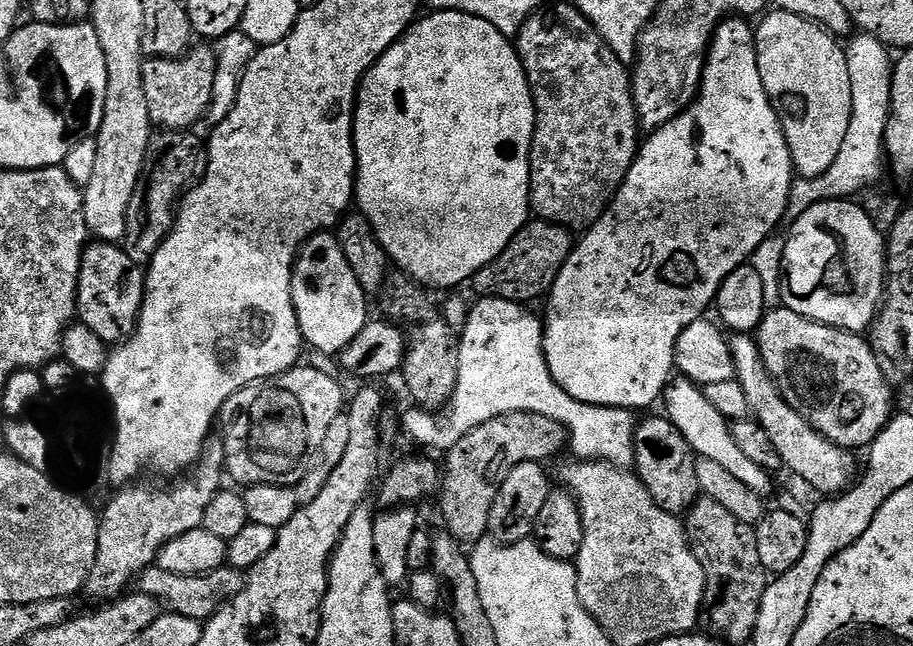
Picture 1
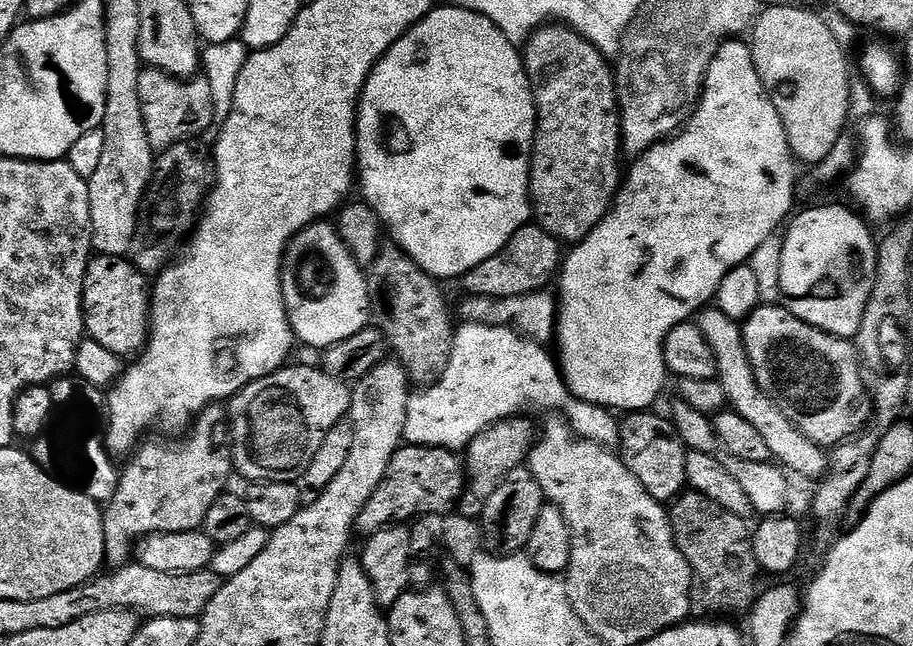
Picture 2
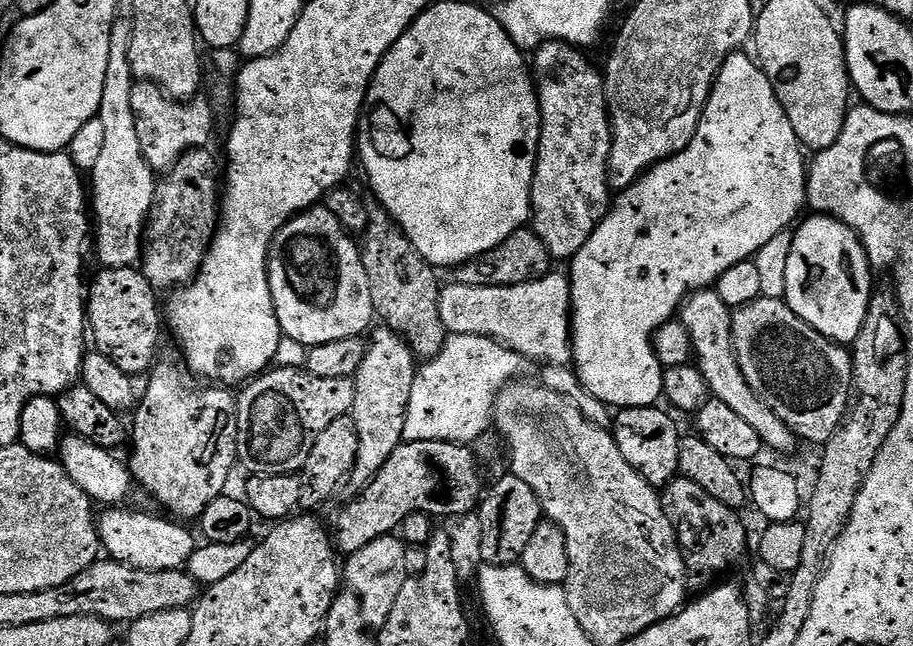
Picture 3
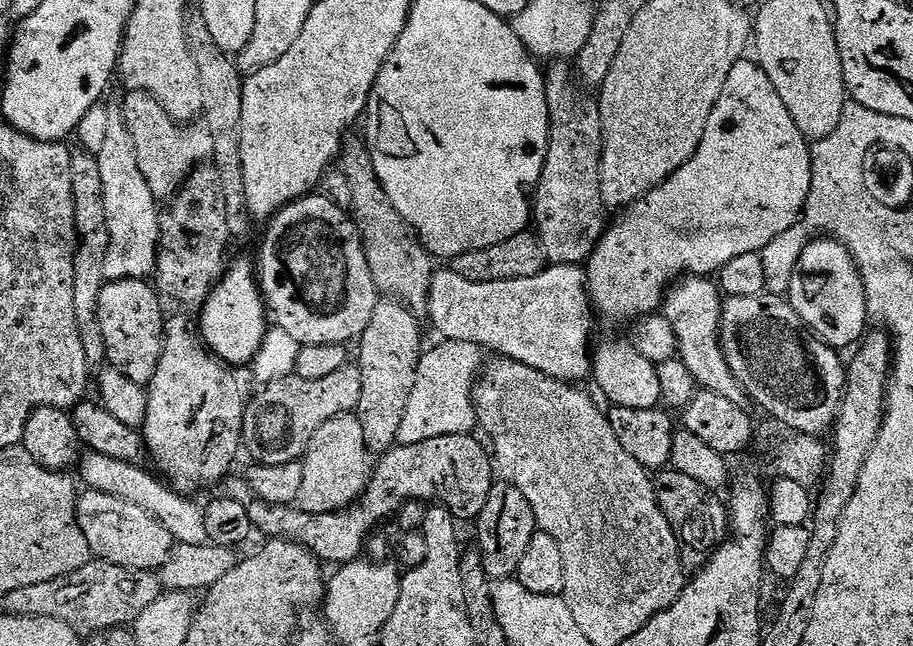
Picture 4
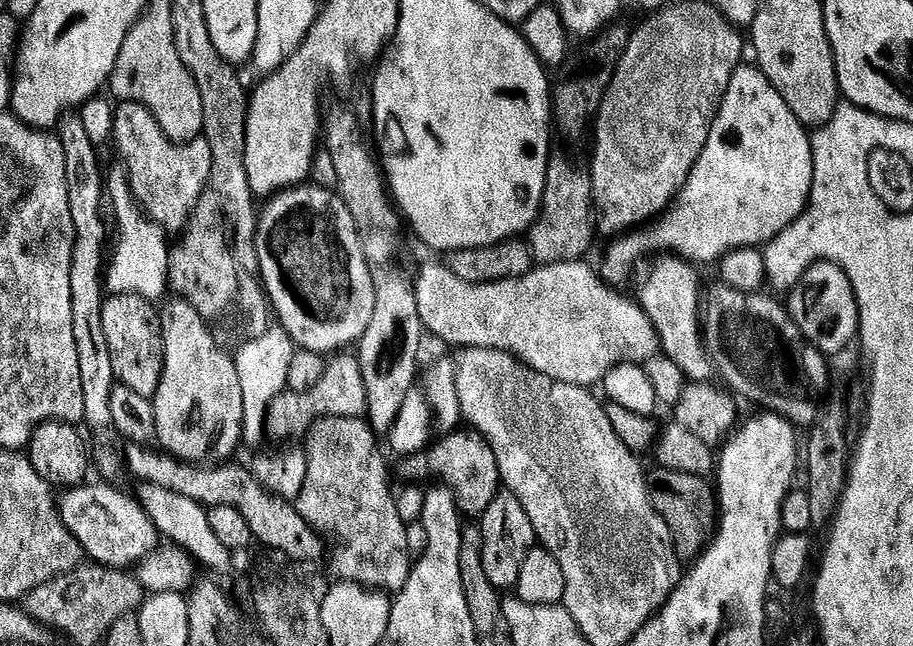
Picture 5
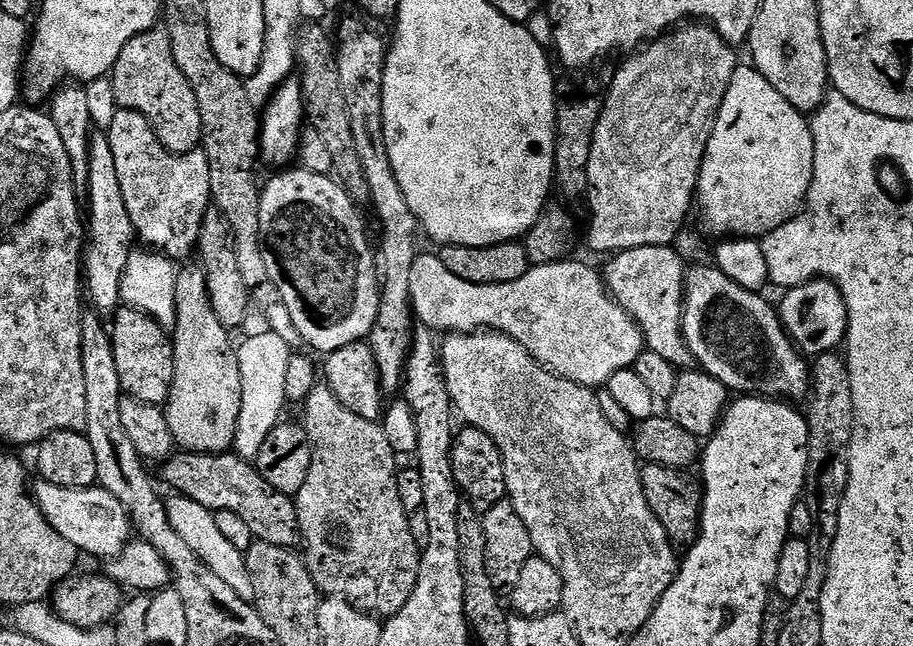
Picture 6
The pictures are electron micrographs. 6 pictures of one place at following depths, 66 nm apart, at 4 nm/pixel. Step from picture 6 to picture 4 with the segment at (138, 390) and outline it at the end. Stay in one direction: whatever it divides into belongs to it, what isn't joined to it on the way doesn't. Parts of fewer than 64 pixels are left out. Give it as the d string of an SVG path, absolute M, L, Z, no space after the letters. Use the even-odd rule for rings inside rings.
M110 280L105 284L102 294L98 294L98 323L102 326L102 339L106 342L106 360L130 382L138 382L147 386L154 378L154 370L158 370L158 362L164 349L164 321L166 311L162 305L162 297L148 280Z

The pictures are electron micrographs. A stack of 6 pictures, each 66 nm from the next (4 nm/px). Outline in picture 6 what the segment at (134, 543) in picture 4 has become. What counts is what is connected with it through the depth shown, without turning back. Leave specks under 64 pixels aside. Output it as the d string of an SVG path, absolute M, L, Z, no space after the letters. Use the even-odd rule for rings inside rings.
M40 480L34 488L36 505L42 510L46 522L66 538L66 542L74 542L77 553L88 556L101 556L107 562L119 555L123 548L133 539L134 529L122 502L114 498L105 488L93 486L82 490L66 490L62 486L54 486L50 482Z

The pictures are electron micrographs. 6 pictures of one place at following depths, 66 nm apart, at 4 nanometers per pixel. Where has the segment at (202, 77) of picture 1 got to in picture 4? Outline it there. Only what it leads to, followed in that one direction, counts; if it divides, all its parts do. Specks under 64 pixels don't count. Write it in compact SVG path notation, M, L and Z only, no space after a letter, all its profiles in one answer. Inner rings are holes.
M128 92L125 97L122 111L134 142L134 154L138 154L138 170L142 170L142 178L146 178L157 201L171 201L189 174L201 164L211 161L214 134L210 134L207 123L181 122L170 118L170 114L166 114L166 110L150 94Z

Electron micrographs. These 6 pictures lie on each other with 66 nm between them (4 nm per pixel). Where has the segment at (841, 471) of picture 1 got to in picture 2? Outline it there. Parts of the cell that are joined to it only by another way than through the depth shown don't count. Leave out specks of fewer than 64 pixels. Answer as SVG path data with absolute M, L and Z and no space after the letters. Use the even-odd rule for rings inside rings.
M709 306L699 313L698 326L706 342L710 342L710 350L714 350L716 376L724 388L724 399L731 411L742 414L742 418L746 418L746 422L750 422L750 426L758 430L758 435L766 441L772 460L779 467L787 470L793 477L805 476L813 482L819 481L828 471L829 453L806 438L806 434L802 434L802 430L798 430L796 424L790 422L790 418L786 418L778 405L760 389L750 366L750 358L746 354L743 327L737 321L726 318L726 314L722 314L722 310L715 306Z

